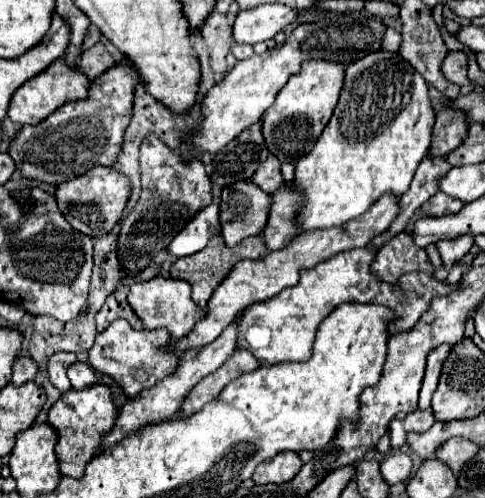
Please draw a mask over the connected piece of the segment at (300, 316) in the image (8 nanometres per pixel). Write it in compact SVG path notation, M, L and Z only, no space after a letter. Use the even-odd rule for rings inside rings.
M364 246L354 250L338 252L336 256L318 262L314 268L306 268L300 272L300 280L294 288L286 288L278 296L256 302L246 308L246 314L242 316L242 322L238 326L238 346L248 348L260 362L276 364L276 362L306 362L312 356L314 336L320 326L320 322L334 312L340 304L358 302L358 304L382 304L394 312L394 320L388 324L388 334L394 336L398 332L404 332L404 306L420 306L420 296L448 296L454 290L460 288L460 284L448 284L442 280L436 280L432 272L412 272L398 278L396 284L380 282L376 274L372 272L372 262L376 258L380 248ZM250 326L268 326L270 328L270 344L266 348L252 348L246 342L246 330Z

